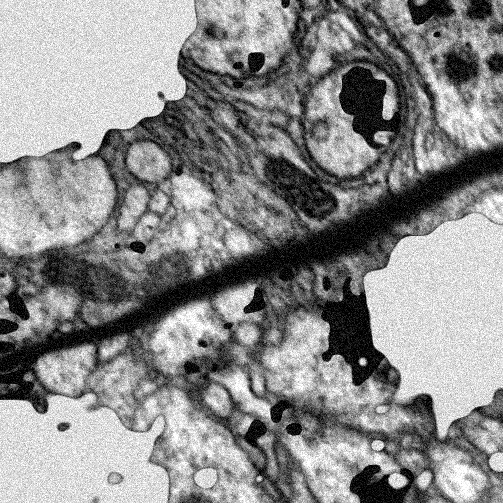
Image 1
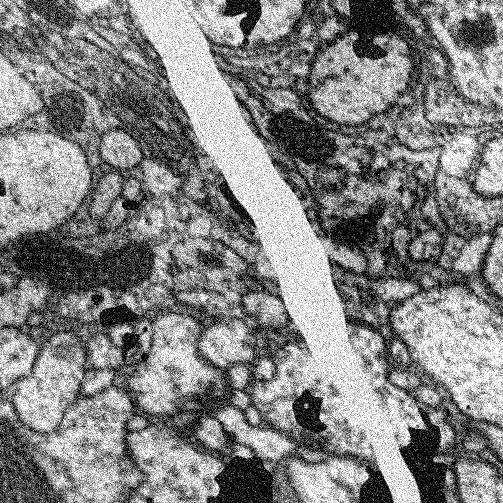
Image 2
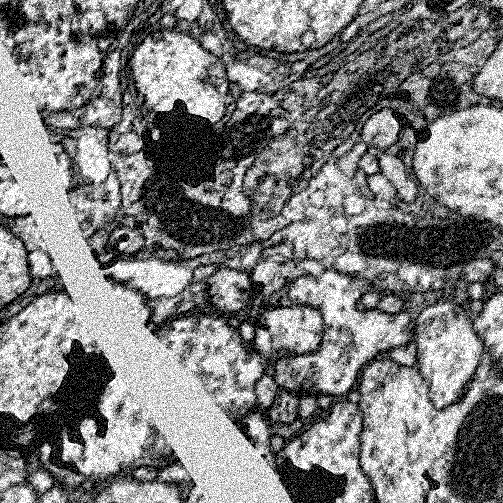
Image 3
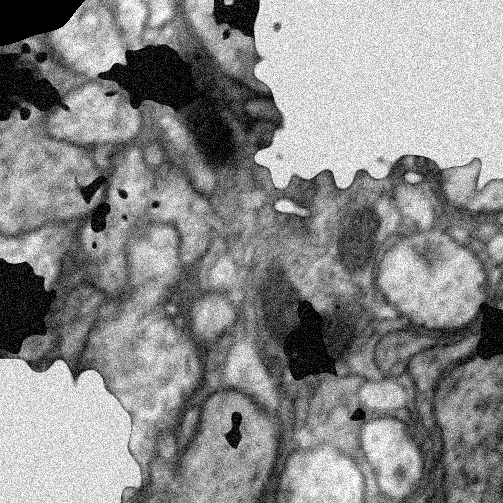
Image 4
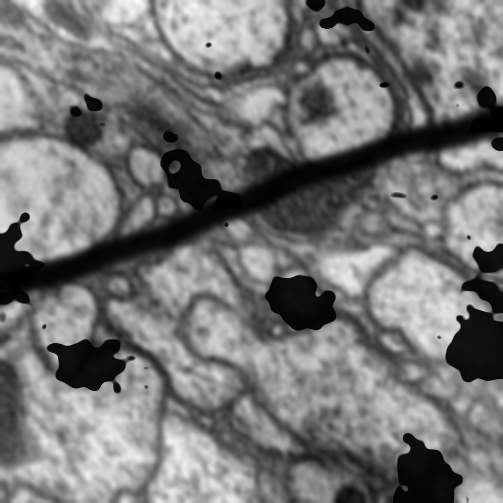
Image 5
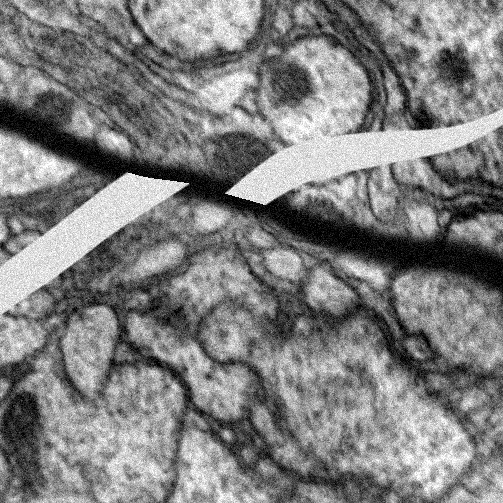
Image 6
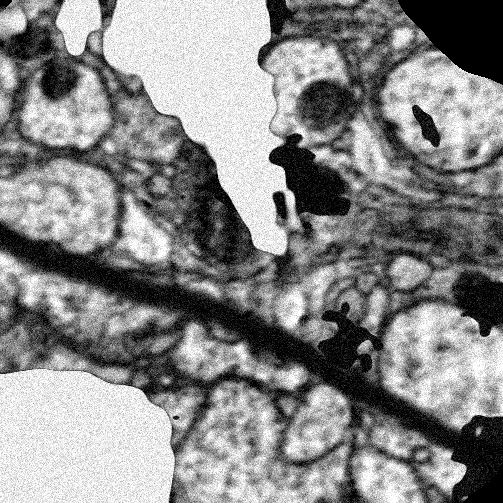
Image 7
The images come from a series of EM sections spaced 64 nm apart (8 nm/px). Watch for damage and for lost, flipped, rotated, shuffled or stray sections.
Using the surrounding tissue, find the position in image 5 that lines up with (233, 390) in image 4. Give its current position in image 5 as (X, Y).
(371, 289)

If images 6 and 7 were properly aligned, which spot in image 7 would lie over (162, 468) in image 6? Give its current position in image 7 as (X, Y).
(187, 450)

